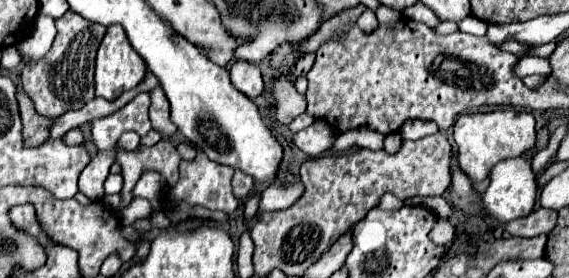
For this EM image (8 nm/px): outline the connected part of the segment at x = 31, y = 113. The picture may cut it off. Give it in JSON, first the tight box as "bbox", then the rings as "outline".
{"bbox":[17,91,55,147],"outline":[[[23,91],[17,93],[17,101],[19,101],[21,119],[23,119],[25,147],[39,147],[41,143],[45,143],[49,139],[49,129],[51,129],[55,119],[39,117],[39,113],[35,113],[33,101]]]}

